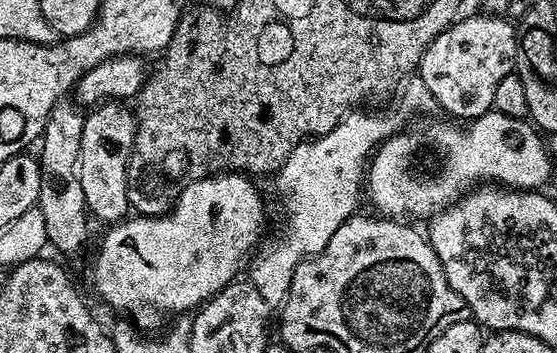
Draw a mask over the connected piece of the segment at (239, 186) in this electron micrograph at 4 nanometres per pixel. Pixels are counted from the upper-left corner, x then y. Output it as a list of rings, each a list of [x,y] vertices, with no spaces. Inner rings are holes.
[[[218,172],[195,182],[186,182],[165,214],[127,216],[121,222],[113,223],[103,236],[90,266],[90,282],[95,292],[112,309],[130,314],[126,315],[129,321],[142,332],[157,331],[154,329],[165,320],[166,314],[182,316],[209,302],[235,281],[241,270],[243,273],[247,269],[252,255],[259,249],[258,241],[266,226],[266,206],[254,182],[253,177],[242,172]]]

